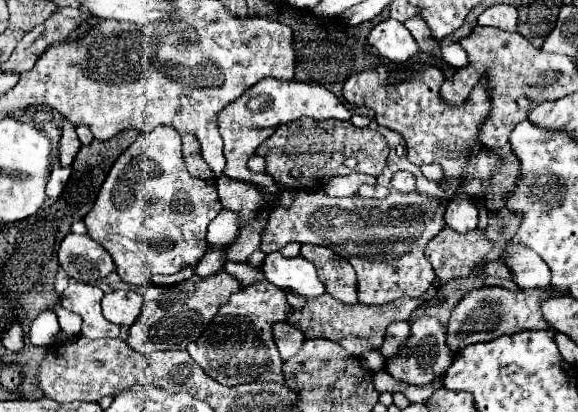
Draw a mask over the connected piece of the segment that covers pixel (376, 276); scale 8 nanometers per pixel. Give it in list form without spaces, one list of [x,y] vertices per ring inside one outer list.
[[[299,191],[291,203],[289,209],[283,209],[283,207],[275,207],[271,211],[271,217],[267,221],[267,231],[263,233],[261,237],[261,251],[265,253],[271,253],[271,251],[279,251],[283,245],[291,243],[291,241],[297,241],[297,243],[315,243],[315,245],[323,245],[331,251],[335,251],[337,255],[343,255],[351,265],[353,269],[357,271],[357,291],[359,291],[359,303],[363,305],[387,305],[399,297],[423,297],[425,291],[431,287],[433,279],[435,279],[435,271],[431,267],[431,263],[425,259],[425,245],[443,229],[445,221],[443,221],[443,213],[445,213],[445,203],[441,199],[435,199],[435,197],[429,197],[429,195],[423,195],[423,193],[391,193],[389,197],[385,199],[365,199],[365,197],[359,197],[359,195],[353,195],[353,197],[329,197],[325,195],[323,191],[317,191],[317,193],[307,193],[307,191]]]

